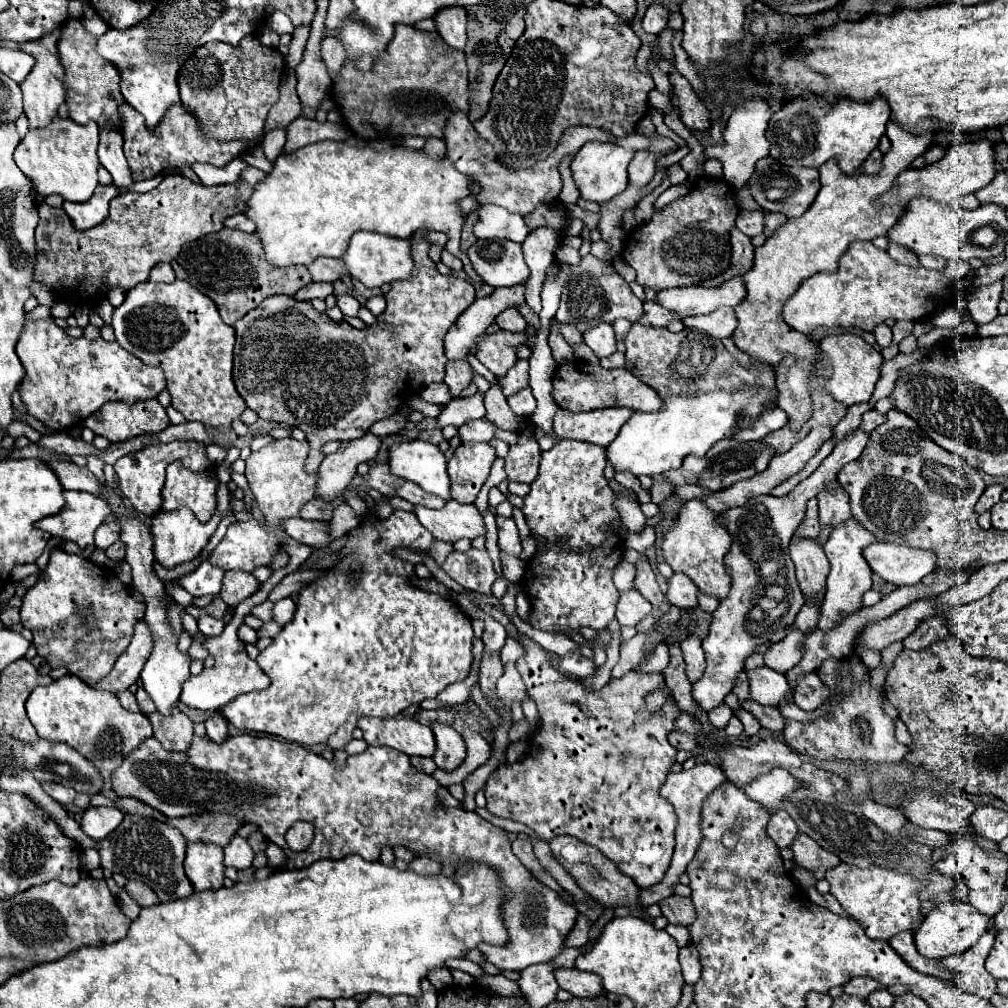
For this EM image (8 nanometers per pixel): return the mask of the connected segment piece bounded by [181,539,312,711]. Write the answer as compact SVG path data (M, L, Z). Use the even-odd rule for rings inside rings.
M285 539L285 541L283 541L283 547L285 547L285 551L289 553L289 565L275 570L270 578L261 584L260 591L257 591L257 593L245 599L241 605L237 605L235 617L227 623L227 627L225 627L225 631L223 631L221 635L217 635L217 637L207 637L205 645L207 645L209 653L215 657L215 665L213 665L211 669L203 669L201 675L191 675L191 677L183 683L181 701L183 701L187 707L201 709L201 711L217 711L217 709L221 709L225 703L233 701L235 697L239 697L239 695L243 695L243 693L257 691L257 689L265 689L265 687L269 685L267 675L265 675L265 673L259 669L259 665L247 655L245 643L237 637L237 629L239 629L241 623L243 623L244 617L251 613L251 609L266 601L271 590L273 590L283 577L298 570L299 565L305 563L312 554L312 549L309 549L309 546L295 543L293 539Z

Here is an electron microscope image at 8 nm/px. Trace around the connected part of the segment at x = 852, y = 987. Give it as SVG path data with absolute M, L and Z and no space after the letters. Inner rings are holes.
M855 977L843 985L843 991L847 995L855 995L859 999L867 999L873 991L879 991L879 989L887 989L887 985L883 985L871 977Z

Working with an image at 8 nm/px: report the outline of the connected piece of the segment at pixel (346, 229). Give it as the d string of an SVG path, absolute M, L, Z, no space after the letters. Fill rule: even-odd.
M319 141L297 149L293 155L279 155L273 171L255 187L249 203L247 217L257 223L257 235L263 239L267 259L275 267L309 265L317 257L341 257L355 231L377 231L389 237L409 239L419 229L441 231L449 237L449 251L463 262L466 274L475 282L484 282L474 271L467 255L459 251L459 237L465 225L465 213L459 201L471 195L473 179L455 171L447 157L433 159L423 149L391 147L375 151L369 147L353 147L341 141Z

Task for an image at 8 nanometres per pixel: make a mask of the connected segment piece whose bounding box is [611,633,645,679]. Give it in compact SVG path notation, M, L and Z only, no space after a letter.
M637 633L633 639L623 641L623 643L621 643L621 659L619 659L619 663L613 667L611 679L619 679L623 673L635 669L637 663L641 663L643 653L645 653L645 635Z

